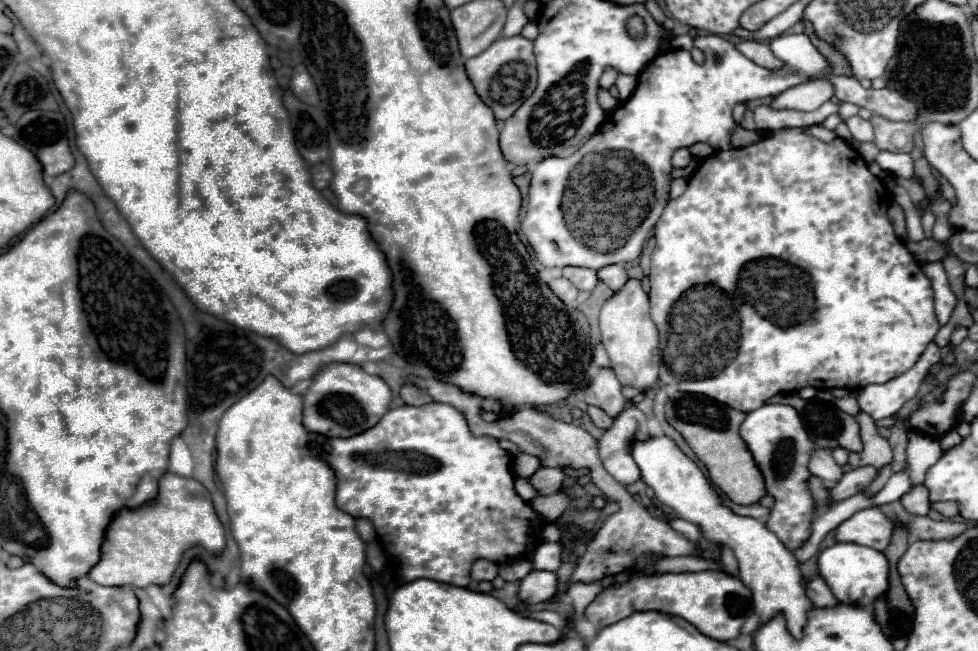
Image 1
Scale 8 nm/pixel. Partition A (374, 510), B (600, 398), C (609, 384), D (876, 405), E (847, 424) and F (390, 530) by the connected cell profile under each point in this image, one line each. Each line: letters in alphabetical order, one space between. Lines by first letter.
A F
B C
D
E

